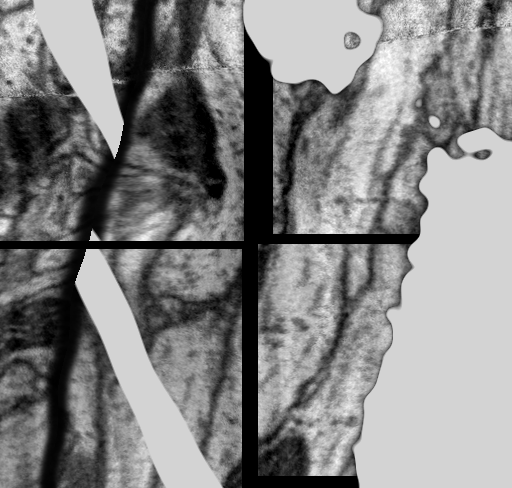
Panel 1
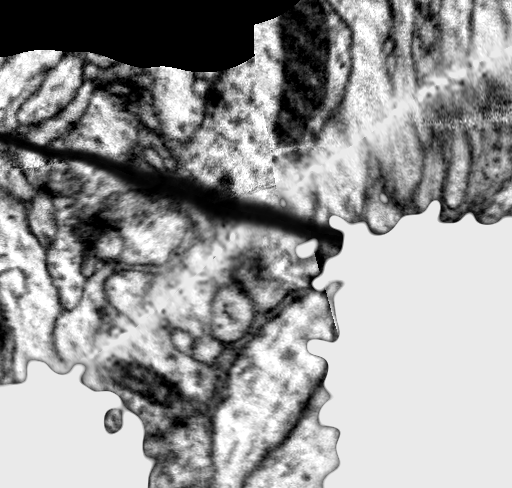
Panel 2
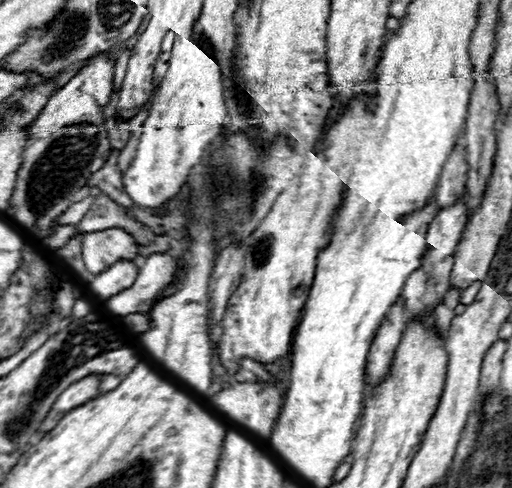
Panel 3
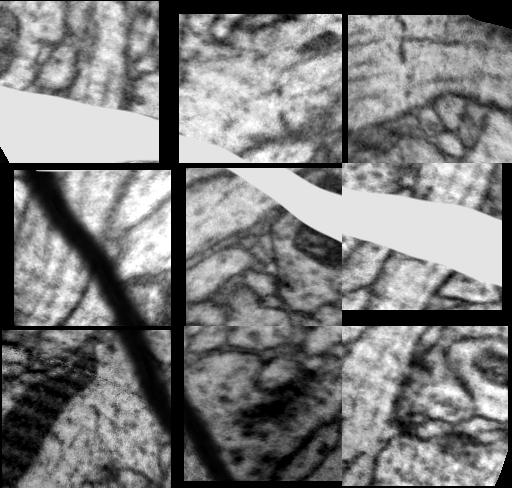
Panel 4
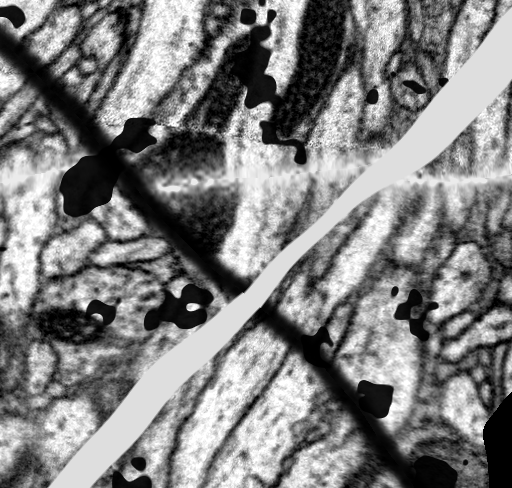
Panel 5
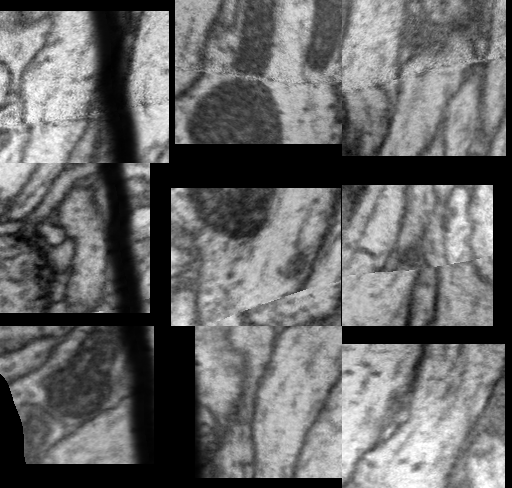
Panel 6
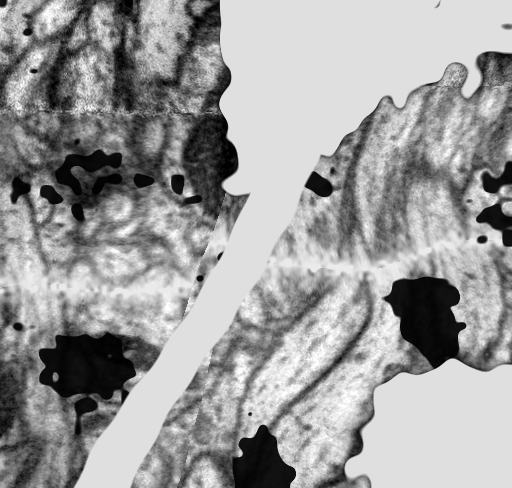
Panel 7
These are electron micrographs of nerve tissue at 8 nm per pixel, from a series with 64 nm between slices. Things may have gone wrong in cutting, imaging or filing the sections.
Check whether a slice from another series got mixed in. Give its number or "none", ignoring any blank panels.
none

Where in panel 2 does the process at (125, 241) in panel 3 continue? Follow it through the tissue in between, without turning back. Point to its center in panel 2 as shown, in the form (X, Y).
(124, 292)

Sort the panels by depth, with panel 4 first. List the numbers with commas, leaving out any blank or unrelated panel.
4, 2, 7, 5, 6, 1, 3

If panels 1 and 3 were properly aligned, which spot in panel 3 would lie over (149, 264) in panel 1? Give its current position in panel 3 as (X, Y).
(221, 324)

